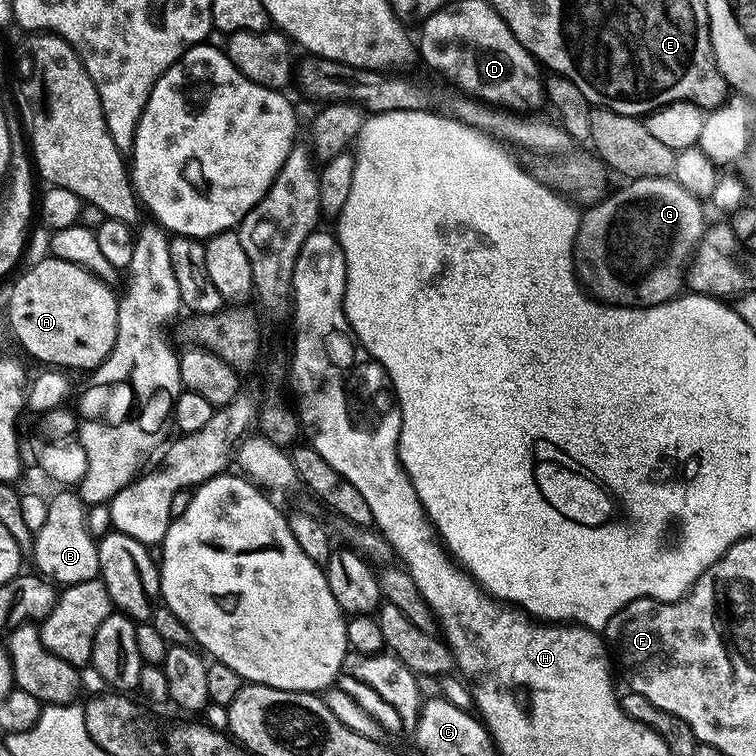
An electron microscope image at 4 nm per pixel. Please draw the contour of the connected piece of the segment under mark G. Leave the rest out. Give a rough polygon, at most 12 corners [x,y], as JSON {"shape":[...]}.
{"shape":[[671,176],[585,207],[572,259],[589,297],[675,300],[706,235]]}

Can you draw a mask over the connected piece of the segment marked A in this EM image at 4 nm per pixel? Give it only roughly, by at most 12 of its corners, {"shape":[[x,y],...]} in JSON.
{"shape":[[51,254],[11,285],[16,340],[95,370],[118,334],[113,289]]}

